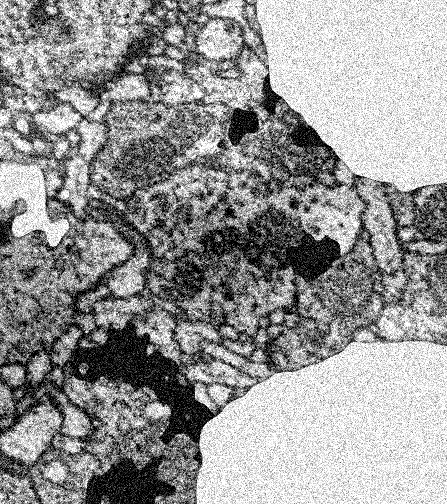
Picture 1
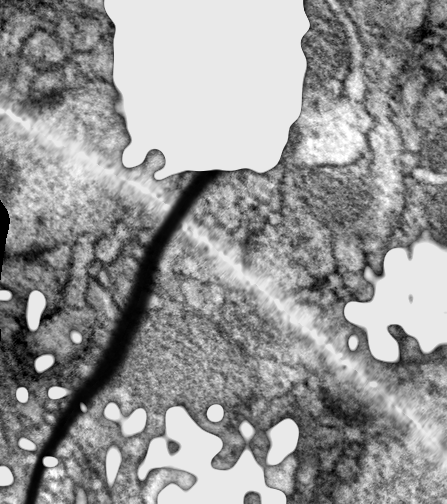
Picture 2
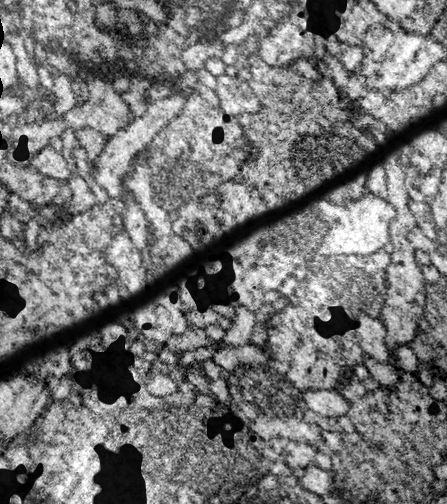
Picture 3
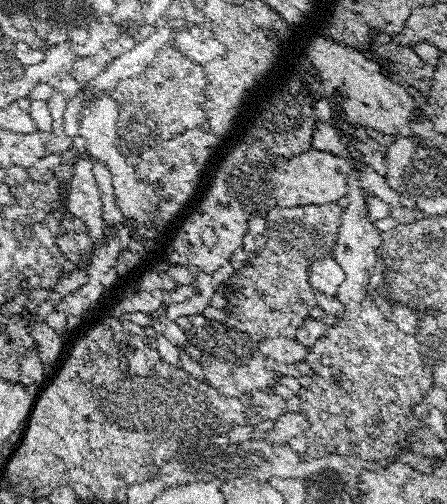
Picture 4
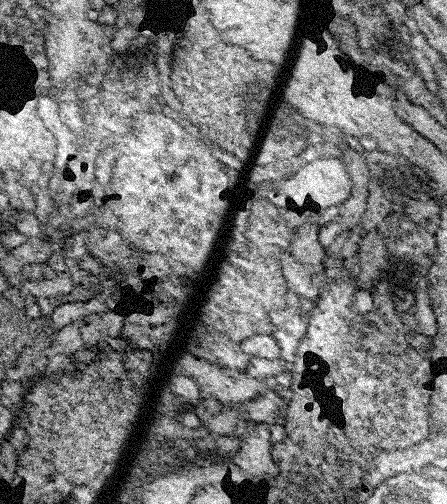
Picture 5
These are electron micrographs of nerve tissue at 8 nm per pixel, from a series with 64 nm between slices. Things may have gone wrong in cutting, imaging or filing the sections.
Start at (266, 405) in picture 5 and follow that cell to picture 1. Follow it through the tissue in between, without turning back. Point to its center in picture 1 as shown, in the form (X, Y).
(187, 480)

